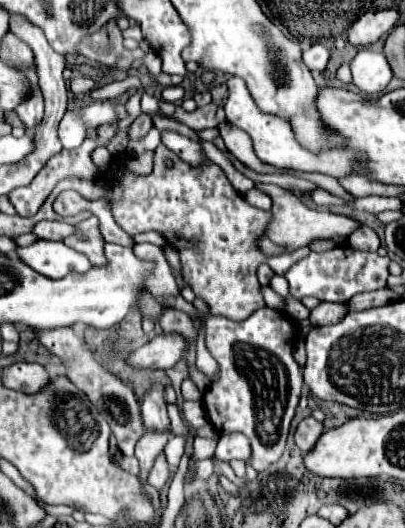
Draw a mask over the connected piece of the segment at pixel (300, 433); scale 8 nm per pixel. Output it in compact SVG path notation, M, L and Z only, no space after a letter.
M309 415L309 417L301 419L301 423L297 425L295 443L297 443L297 447L299 447L303 453L307 453L307 451L313 449L313 445L315 445L317 439L321 437L321 433L323 433L323 425Z

